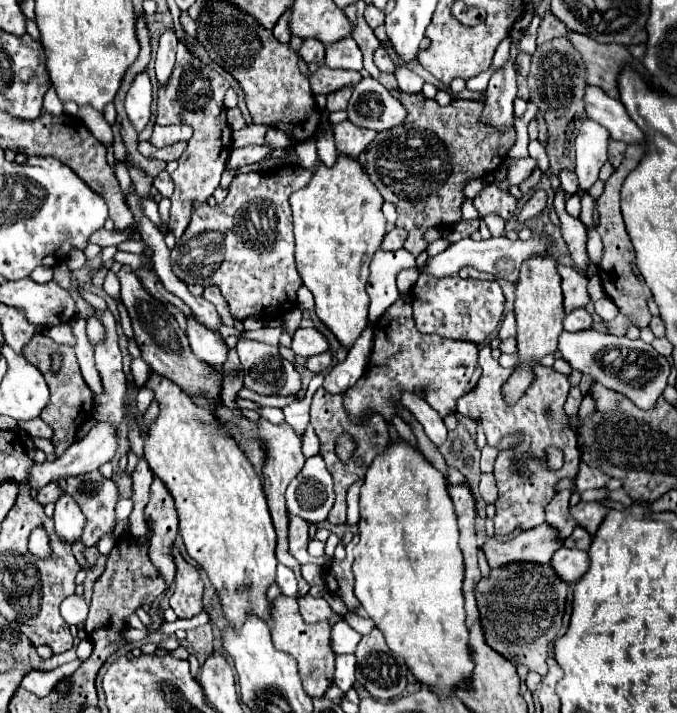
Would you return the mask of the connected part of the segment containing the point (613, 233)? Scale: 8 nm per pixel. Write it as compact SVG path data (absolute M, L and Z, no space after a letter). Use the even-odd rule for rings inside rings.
M632 143L628 145L626 149L626 155L622 159L622 165L608 177L608 181L604 183L604 193L598 197L598 213L600 213L600 221L598 221L598 233L602 237L602 243L604 243L604 257L602 257L602 263L598 267L598 275L602 279L602 287L606 291L606 295L616 303L616 307L620 309L618 317L608 325L610 333L612 335L618 335L622 337L626 333L626 329L630 325L636 325L636 327L644 327L650 323L650 311L648 311L648 305L646 305L646 299L652 295L648 285L644 283L642 275L638 273L636 269L636 261L634 261L634 247L630 243L630 237L624 229L624 221L622 221L622 213L620 213L620 187L626 179L626 175L638 165L640 157L644 153L644 147L638 145L638 143Z

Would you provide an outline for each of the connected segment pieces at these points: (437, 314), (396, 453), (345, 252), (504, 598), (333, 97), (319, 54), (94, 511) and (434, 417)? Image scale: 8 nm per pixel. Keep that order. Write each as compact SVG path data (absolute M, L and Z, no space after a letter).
M420 275L410 291L414 321L420 333L436 333L448 339L462 339L472 343L484 343L486 337L498 327L504 311L504 295L496 281L460 279L458 275L436 279Z
M404 439L390 441L366 469L360 487L358 531L360 543L354 549L354 593L358 601L384 633L390 651L402 655L420 683L434 687L438 693L458 689L474 667L468 651L468 629L464 625L464 563L458 547L458 519L444 475L412 443Z
M340 155L332 167L320 163L306 187L290 195L292 217L294 217L294 237L296 237L296 267L302 275L304 285L312 291L316 301L316 315L322 323L330 327L330 331L338 337L338 341L350 349L354 341L360 337L362 329L368 325L368 267L378 251L384 235L386 235L386 217L382 213L384 199L378 195L376 187L370 183L364 167L350 159L348 155Z
M512 563L504 569L490 571L490 577L482 579L476 591L488 645L506 659L544 675L548 671L548 651L562 629L566 595L568 585L556 577L550 565Z
M342 87L334 93L328 95L328 109L330 111L340 111L340 109L346 109L348 105L348 99L350 99L350 93L352 93L352 87Z
M304 39L298 55L306 61L306 63L322 63L324 61L324 45L318 43L318 39Z
M92 471L68 477L64 491L78 501L82 513L86 515L82 541L86 547L94 547L98 539L114 527L114 505L118 501L114 481L104 479L100 471Z
M402 391L400 403L422 423L428 439L430 439L436 447L440 447L440 445L448 439L448 429L446 429L442 417L440 417L426 401L422 401L418 395L410 395L410 393Z

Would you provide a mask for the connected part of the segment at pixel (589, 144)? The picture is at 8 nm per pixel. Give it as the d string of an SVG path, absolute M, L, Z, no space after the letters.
M594 121L582 123L574 149L576 149L576 175L580 181L580 189L590 189L598 179L600 167L606 163L606 145L608 145L608 131Z

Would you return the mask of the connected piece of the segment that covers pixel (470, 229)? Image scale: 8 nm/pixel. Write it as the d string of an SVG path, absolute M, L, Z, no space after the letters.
M480 219L461 221L451 230L451 243L470 237L472 233L479 230Z

